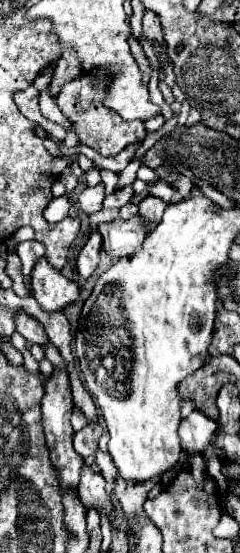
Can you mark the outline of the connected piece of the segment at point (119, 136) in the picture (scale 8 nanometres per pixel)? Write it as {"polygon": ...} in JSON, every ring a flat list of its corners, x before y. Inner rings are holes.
{"polygon":[[81,72,77,78,65,84,65,88,61,88,61,94,57,96,57,106,73,122,73,130,77,132,79,142,95,148,103,156,115,156,129,144,143,142,147,136,145,122,121,120,117,112,109,112,109,108,101,106,101,96,105,96,105,76,101,76,101,72,93,72,93,76,85,76,85,72]]}

